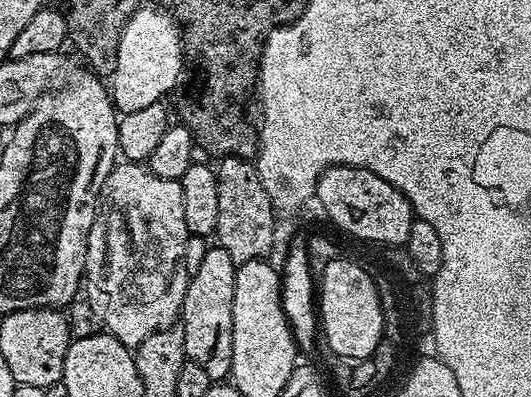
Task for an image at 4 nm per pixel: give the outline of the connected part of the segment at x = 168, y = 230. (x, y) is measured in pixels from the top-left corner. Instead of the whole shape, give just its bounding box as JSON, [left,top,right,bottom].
[85,162,189,348]

